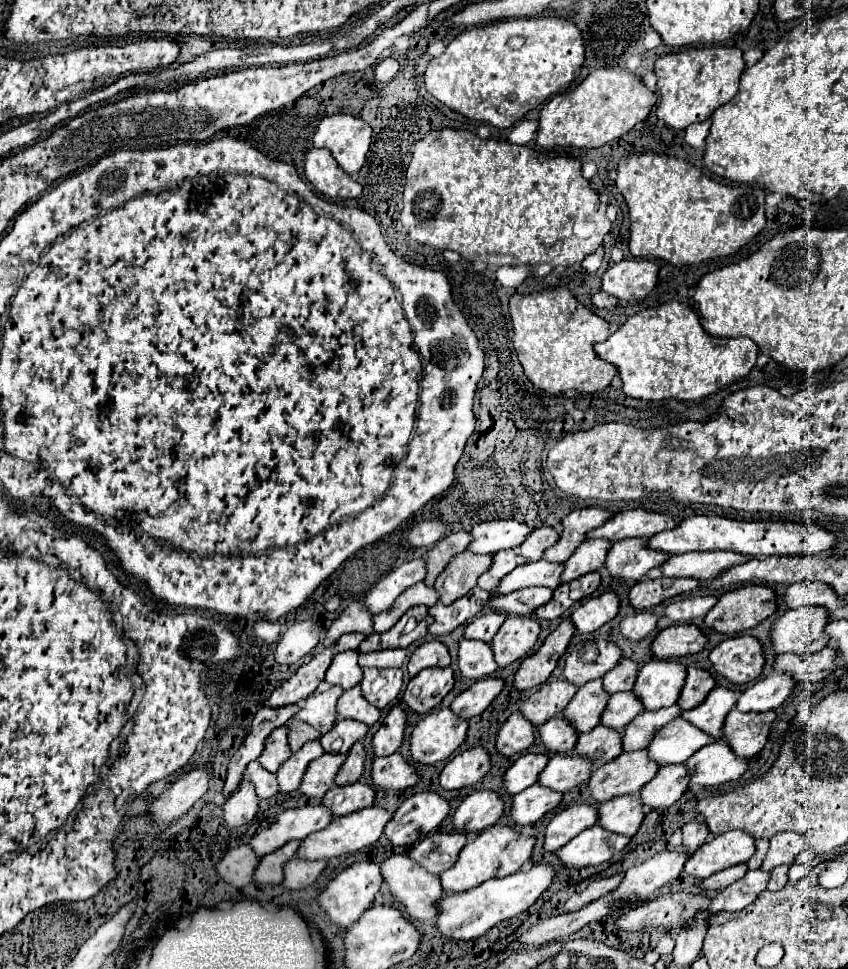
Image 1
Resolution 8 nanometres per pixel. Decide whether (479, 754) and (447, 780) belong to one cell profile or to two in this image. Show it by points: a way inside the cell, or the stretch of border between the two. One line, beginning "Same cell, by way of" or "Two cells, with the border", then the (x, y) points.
Same cell, by way of (466, 773)

